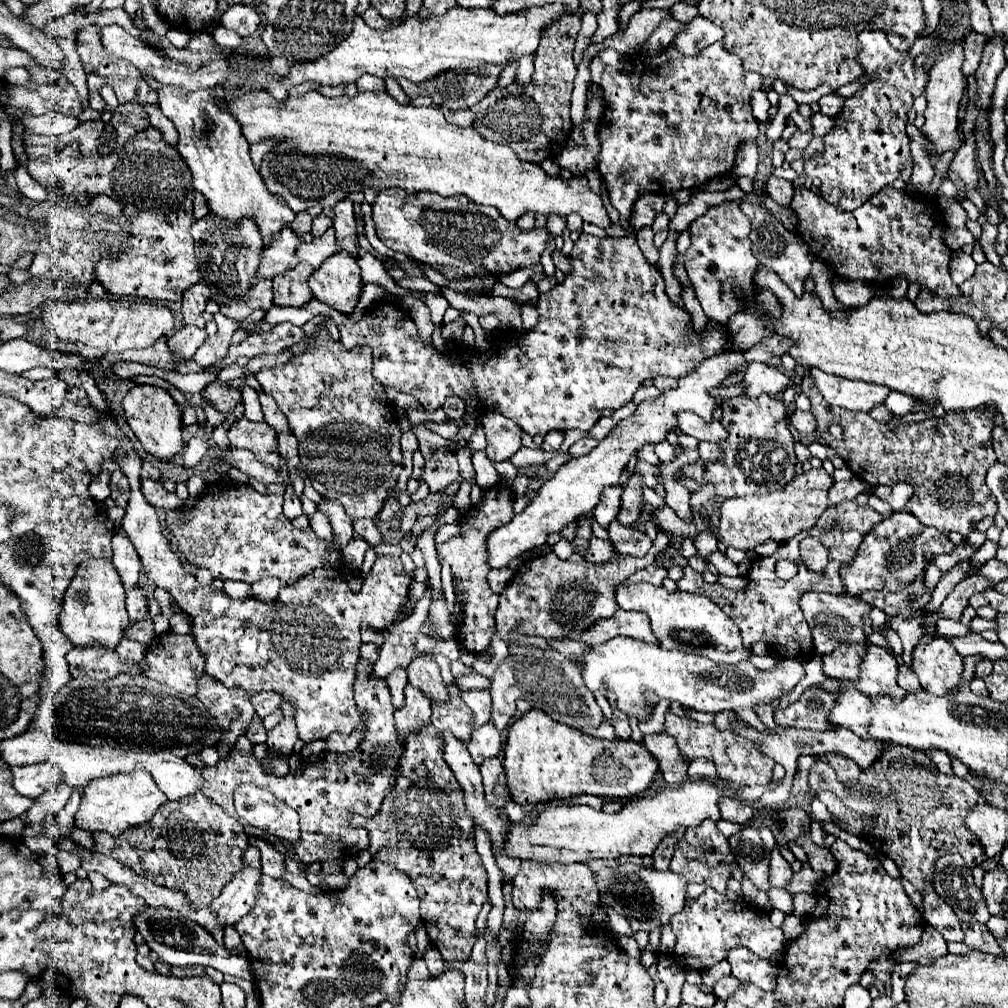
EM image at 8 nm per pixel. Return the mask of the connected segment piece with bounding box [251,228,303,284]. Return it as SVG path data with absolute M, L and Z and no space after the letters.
M283 228L281 238L263 248L259 270L257 270L255 278L251 280L251 284L257 284L259 280L271 280L277 274L289 272L293 268L295 250L299 244L303 244L303 240L299 236L295 236L289 228Z

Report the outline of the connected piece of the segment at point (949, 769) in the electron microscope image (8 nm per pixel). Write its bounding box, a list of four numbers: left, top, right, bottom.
[925,748,955,776]

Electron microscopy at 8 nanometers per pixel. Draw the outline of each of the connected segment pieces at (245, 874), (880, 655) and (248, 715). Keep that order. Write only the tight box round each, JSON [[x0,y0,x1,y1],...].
[[209,866,261,926],[855,644,905,700],[197,674,255,760]]

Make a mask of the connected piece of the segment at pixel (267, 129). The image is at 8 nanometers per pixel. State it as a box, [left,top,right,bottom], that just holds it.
[229,92,611,228]

